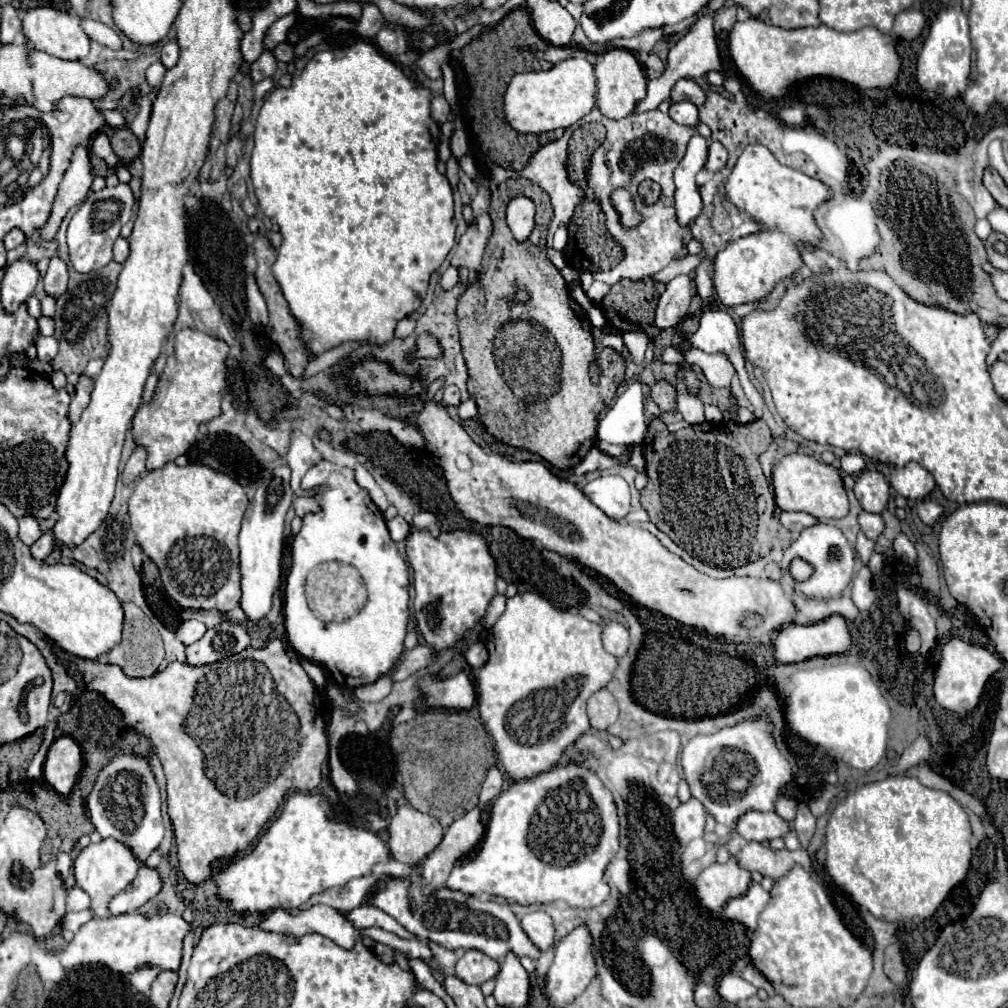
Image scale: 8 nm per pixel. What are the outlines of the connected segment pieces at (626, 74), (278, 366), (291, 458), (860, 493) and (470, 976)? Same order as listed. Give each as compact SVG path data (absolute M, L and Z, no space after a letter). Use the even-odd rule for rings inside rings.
M608 49L598 55L596 63L596 107L608 119L622 119L634 111L634 105L646 95L646 75L638 59L626 49Z
M270 351L270 355L268 355L268 359L266 359L266 365L268 365L268 369L274 373L274 375L278 375L278 377L282 377L282 375L286 375L286 369L284 369L284 359L282 359L282 355L280 355L280 351Z
M294 429L292 437L290 437L290 447L286 453L286 463L292 469L292 491L296 495L306 497L306 495L314 493L314 491L304 491L300 487L300 481L302 481L304 473L318 461L320 461L320 451L314 447L312 439L308 435L304 435L302 431Z
M864 469L856 477L854 493L856 493L856 499L860 501L862 509L866 509L870 513L882 513L882 509L886 507L886 503L890 499L890 485L880 471Z
M466 951L456 963L456 977L468 985L482 985L484 981L496 977L498 963L480 951Z

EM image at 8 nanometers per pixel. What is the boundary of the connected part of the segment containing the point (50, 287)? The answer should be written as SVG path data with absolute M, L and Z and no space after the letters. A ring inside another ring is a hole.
M60 257L50 259L50 267L48 267L46 275L44 275L46 295L58 299L60 293L64 293L66 285L68 285L68 265Z

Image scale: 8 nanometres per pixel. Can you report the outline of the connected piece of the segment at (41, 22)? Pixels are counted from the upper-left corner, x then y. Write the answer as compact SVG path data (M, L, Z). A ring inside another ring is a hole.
M54 7L30 9L24 17L22 33L24 33L26 39L32 41L34 49L40 49L40 51L50 53L54 57L60 57L60 59L66 59L66 61L78 61L78 59L84 59L88 55L90 39L80 27L80 17L74 17L66 11L60 11L60 9L54 9Z

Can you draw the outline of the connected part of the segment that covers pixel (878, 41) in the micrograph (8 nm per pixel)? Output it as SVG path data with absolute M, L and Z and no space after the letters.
M750 17L748 21L734 23L728 49L744 79L766 99L782 97L790 85L808 77L834 77L862 89L886 89L900 73L894 39L874 27L864 27L854 33L840 33L824 25L782 29Z

